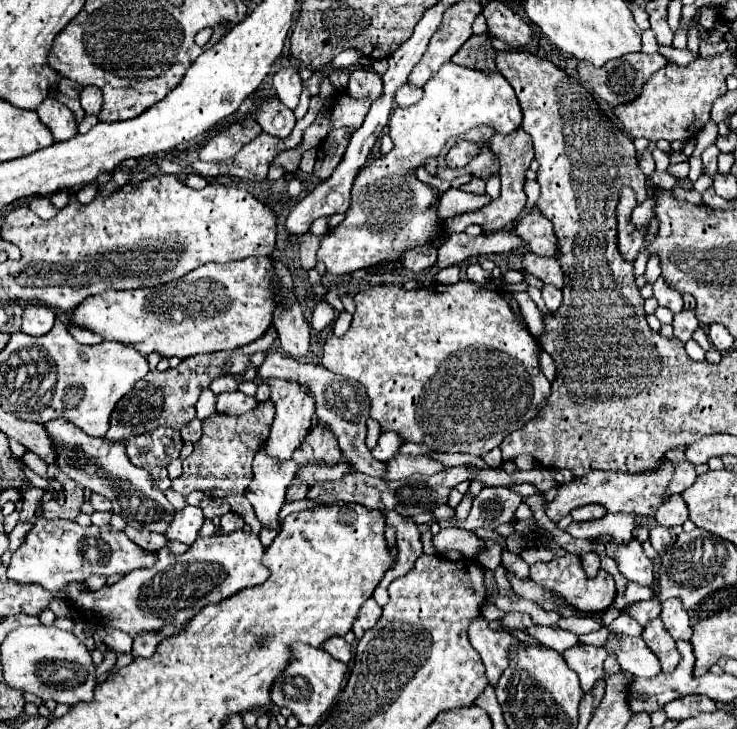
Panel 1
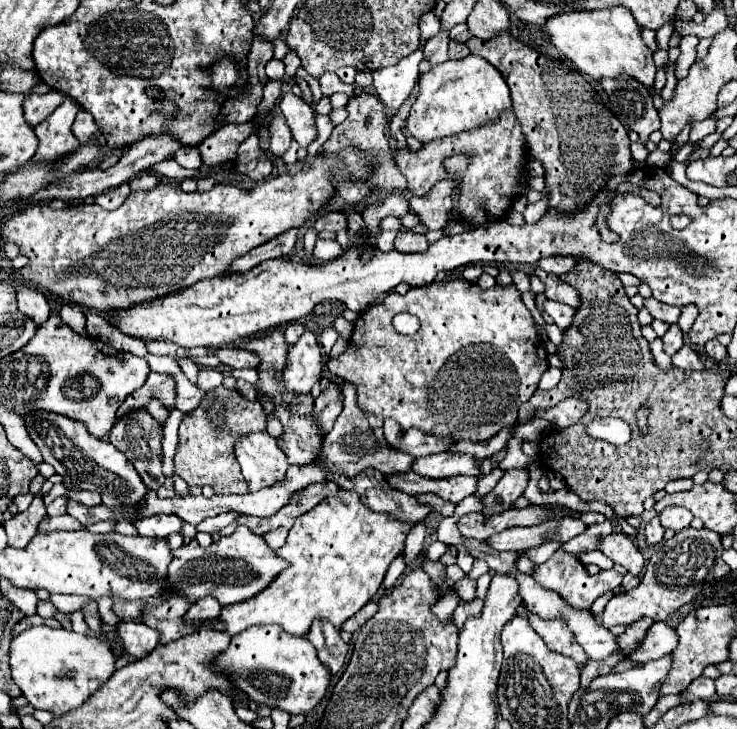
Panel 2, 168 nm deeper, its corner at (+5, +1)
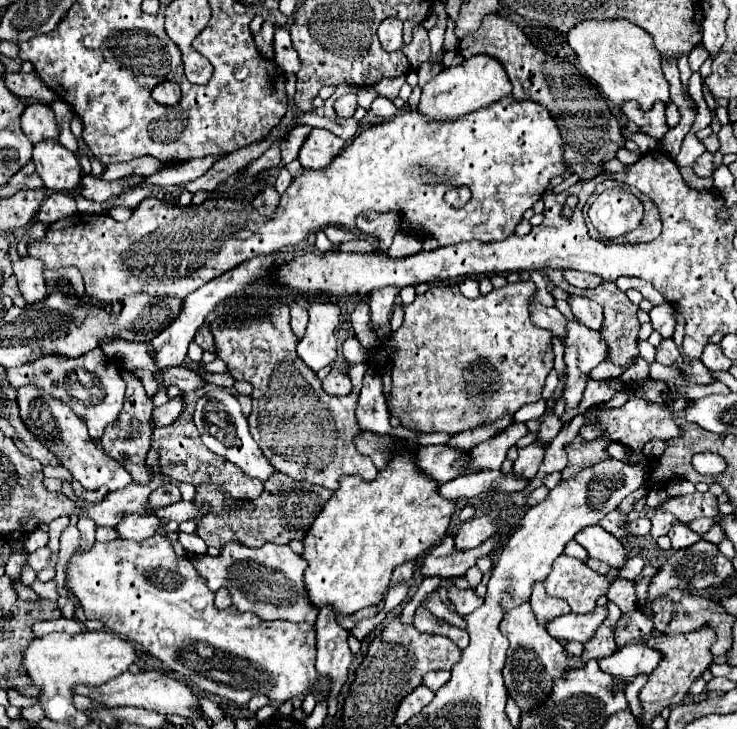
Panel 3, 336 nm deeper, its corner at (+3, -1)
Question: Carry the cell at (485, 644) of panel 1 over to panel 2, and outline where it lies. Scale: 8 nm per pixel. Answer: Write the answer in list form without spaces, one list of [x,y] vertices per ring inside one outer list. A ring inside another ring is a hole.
[[[474,598],[470,602],[460,600],[460,604],[458,604],[456,612],[454,612],[454,624],[456,624],[456,628],[460,630],[460,626],[464,626],[464,622],[468,620],[468,616],[476,616],[476,614],[480,614],[480,610],[482,610],[482,600],[480,598]]]

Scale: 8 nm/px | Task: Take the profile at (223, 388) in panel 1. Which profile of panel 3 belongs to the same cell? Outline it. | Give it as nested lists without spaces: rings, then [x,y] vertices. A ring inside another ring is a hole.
[[[178,366],[178,368],[168,368],[164,372],[164,384],[170,386],[178,386],[182,392],[192,392],[198,390],[202,386],[206,386],[206,380],[202,378],[202,374],[198,370],[186,368],[186,366]]]

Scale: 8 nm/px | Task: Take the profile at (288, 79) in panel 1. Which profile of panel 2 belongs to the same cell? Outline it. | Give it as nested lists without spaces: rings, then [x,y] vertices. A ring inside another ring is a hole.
[[[292,92],[282,94],[282,100],[278,106],[292,130],[294,140],[300,144],[300,148],[308,148],[318,136],[312,108],[302,98],[296,98]]]

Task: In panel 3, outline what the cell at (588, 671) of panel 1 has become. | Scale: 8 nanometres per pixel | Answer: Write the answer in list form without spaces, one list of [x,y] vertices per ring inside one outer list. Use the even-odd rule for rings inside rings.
[[[534,584],[534,592],[530,596],[530,606],[532,606],[532,612],[538,620],[538,624],[546,626],[546,622],[554,620],[554,616],[562,616],[562,614],[568,614],[570,612],[570,606],[566,604],[566,600],[562,598],[552,598],[544,592],[544,584]]]

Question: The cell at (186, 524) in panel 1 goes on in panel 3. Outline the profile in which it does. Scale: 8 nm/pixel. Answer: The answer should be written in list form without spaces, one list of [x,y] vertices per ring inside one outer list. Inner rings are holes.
[[[126,516],[124,522],[116,526],[120,538],[134,540],[134,542],[148,540],[158,532],[158,528],[160,528],[158,516]]]

